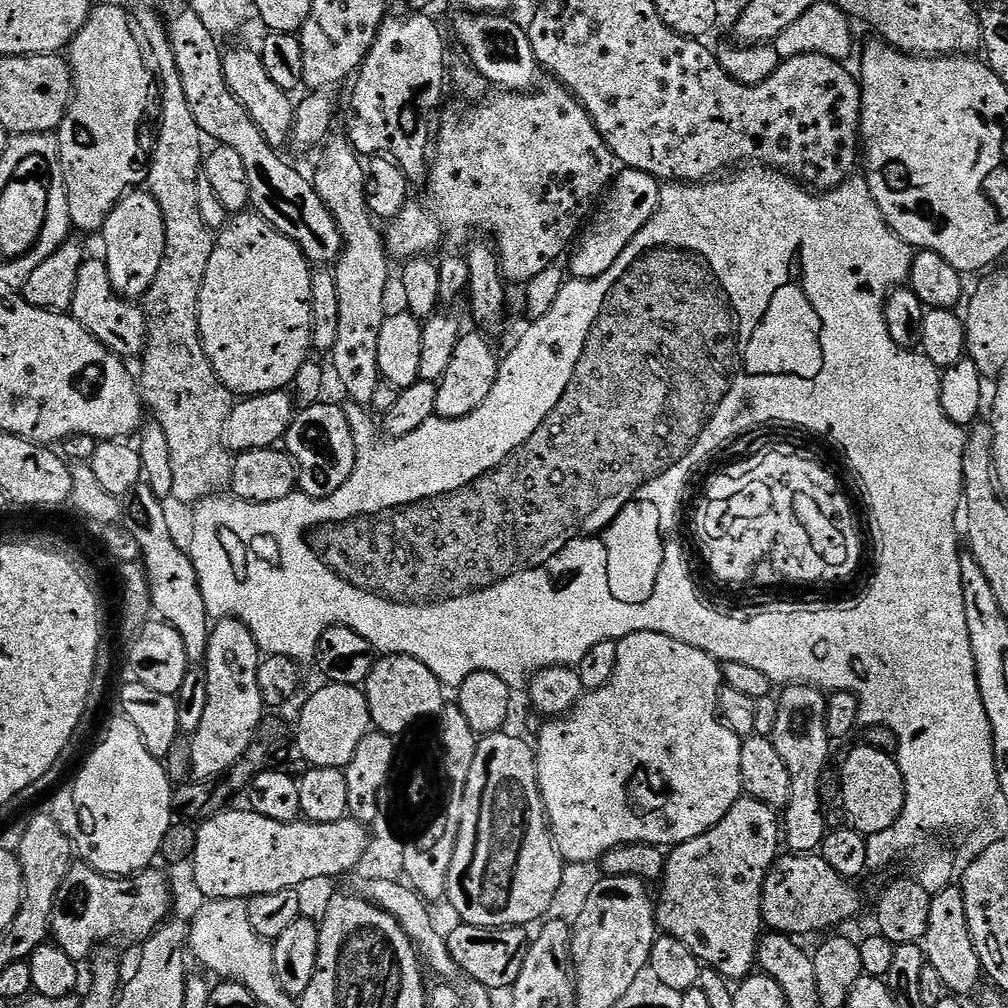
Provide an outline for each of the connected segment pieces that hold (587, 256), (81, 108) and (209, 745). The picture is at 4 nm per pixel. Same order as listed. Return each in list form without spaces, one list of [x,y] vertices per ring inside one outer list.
[[[621,167],[617,171],[606,195],[571,249],[572,261],[566,264],[571,279],[593,280],[606,274],[606,270],[618,262],[618,254],[630,246],[634,234],[641,232],[646,222],[650,222],[654,210],[658,210],[661,187],[661,181],[642,170]]]
[[[97,3],[95,7],[93,7],[92,13],[88,15],[88,20],[82,26],[82,30],[73,38],[70,47],[67,49],[66,59],[72,66],[72,86],[74,95],[72,103],[68,105],[68,110],[64,114],[64,121],[61,122],[59,126],[58,139],[60,142],[62,174],[64,175],[64,185],[66,186],[66,194],[68,195],[68,205],[70,206],[70,218],[72,219],[72,228],[75,229],[75,231],[99,233],[101,229],[103,229],[106,218],[114,210],[116,203],[118,203],[127,192],[133,191],[133,189],[139,185],[136,184],[139,180],[141,183],[141,181],[145,179],[146,172],[142,167],[142,164],[140,168],[140,123],[143,122],[144,115],[148,112],[148,99],[150,99],[151,96],[153,99],[154,96],[154,72],[150,67],[149,57],[142,47],[141,37],[134,27],[133,21],[132,24],[128,21],[127,10],[119,8],[116,4]]]
[[[220,618],[208,634],[208,655],[204,672],[208,678],[208,697],[206,711],[202,714],[202,722],[198,722],[198,730],[191,733],[193,742],[192,775],[197,781],[211,782],[227,772],[250,746],[254,734],[258,730],[260,721],[266,715],[266,705],[262,694],[258,690],[258,666],[262,659],[260,647],[256,645],[254,634],[241,620]]]

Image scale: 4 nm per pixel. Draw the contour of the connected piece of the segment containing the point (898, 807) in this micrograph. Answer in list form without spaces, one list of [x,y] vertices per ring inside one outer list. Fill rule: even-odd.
[[[856,748],[842,763],[842,805],[848,811],[851,827],[864,833],[865,837],[876,838],[882,830],[890,830],[902,814],[904,805],[904,775],[900,772],[899,763],[876,748]]]

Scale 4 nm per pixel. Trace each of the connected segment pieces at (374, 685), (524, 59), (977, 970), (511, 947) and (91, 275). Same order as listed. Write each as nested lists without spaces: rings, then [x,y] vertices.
[[[381,655],[363,683],[362,691],[368,699],[375,731],[384,732],[393,738],[400,738],[415,720],[436,715],[437,708],[446,700],[445,685],[441,684],[429,668],[422,666],[422,662],[412,656]]]
[[[460,14],[452,28],[468,51],[471,67],[485,81],[497,84],[497,89],[506,92],[527,92],[537,87],[536,79],[542,76],[534,46],[530,46],[528,30],[516,25],[508,14]]]
[[[958,886],[943,888],[933,895],[930,902],[930,922],[926,926],[922,947],[926,963],[938,970],[945,989],[951,995],[965,998],[964,996],[970,995],[979,986],[980,980],[982,981],[980,959],[970,938],[964,891]]]
[[[462,923],[447,939],[450,958],[454,958],[454,962],[468,980],[478,982],[489,990],[511,989],[518,974],[522,974],[522,962],[526,962],[530,936],[524,932],[527,931],[520,926],[487,928]]]
[[[85,259],[82,270],[78,270],[78,286],[74,286],[74,302],[70,314],[115,356],[139,357],[148,343],[148,318],[144,315],[143,307],[117,294],[103,259]]]

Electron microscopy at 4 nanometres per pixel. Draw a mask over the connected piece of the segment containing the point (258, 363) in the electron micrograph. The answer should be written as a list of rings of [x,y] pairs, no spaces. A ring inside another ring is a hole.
[[[245,210],[233,215],[227,227],[215,237],[215,241],[216,245],[210,254],[210,266],[206,266],[206,278],[202,278],[202,290],[200,291],[200,340],[204,343],[206,358],[214,366],[221,382],[237,397],[261,396],[267,392],[287,389],[295,381],[298,370],[313,351],[312,299],[310,298],[313,269],[302,254],[302,250],[298,250],[298,246],[290,242],[290,238],[286,238],[273,224],[262,219],[255,210]]]

